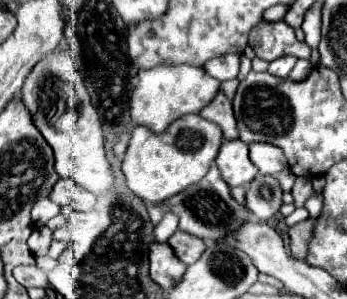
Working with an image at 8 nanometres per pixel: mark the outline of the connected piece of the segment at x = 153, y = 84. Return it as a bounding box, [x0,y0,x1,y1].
[131,66,221,132]

